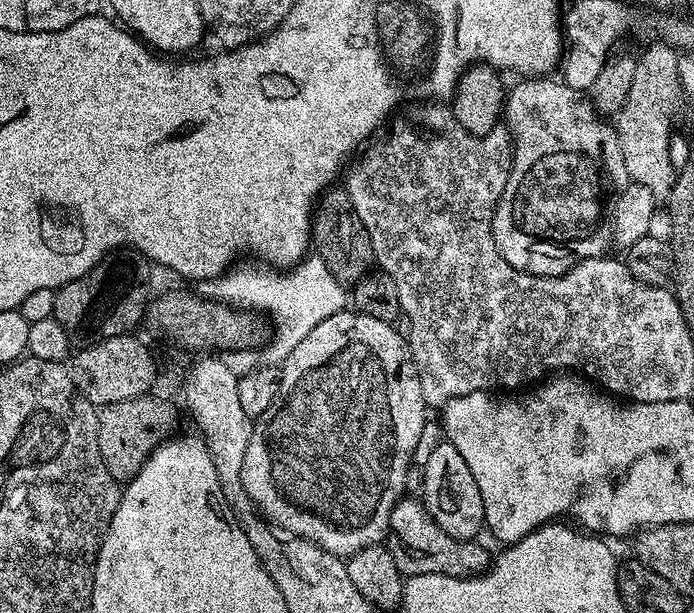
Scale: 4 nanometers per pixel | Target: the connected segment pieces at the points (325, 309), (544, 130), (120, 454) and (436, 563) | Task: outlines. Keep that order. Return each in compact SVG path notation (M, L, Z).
M315 254L287 270L277 270L271 266L256 269L257 265L252 264L244 264L241 268L233 266L215 280L199 281L198 292L205 298L217 300L219 304L230 304L234 308L255 310L257 313L265 312L276 326L272 345L264 352L268 359L265 361L276 366L292 353L294 346L298 346L306 334L310 334L310 330L314 330L314 326L318 326L318 322L345 311L346 288L336 281L330 270L326 270L326 262L322 262L322 258Z
M520 78L515 82L517 84L513 88L511 85L507 89L502 113L503 119L506 121L506 127L512 133L512 169L506 178L506 190L502 190L500 200L494 210L494 218L492 219L494 242L498 246L502 258L506 258L506 262L510 262L510 266L514 266L519 272L525 272L531 276L563 277L564 272L570 271L571 268L573 271L583 260L595 260L603 257L607 253L604 251L607 250L608 244L610 248L613 243L612 209L614 200L611 195L608 197L608 192L619 194L630 183L626 162L622 162L622 146L618 146L618 134L615 127L597 112L591 99L581 89L571 88L563 82L547 84L549 81L544 78Z
M152 394L135 396L122 402L103 405L98 412L98 446L100 447L102 462L106 466L106 470L110 470L110 474L118 482L132 480L138 474L138 470L142 470L142 466L148 461L149 454L163 441L169 439L177 431L177 428L175 428L175 410L166 401L155 400Z
M401 497L391 512L389 522L388 547L395 565L404 577L422 574L445 574L446 577L468 577L487 571L492 554L476 540L460 540L445 530L419 499Z

